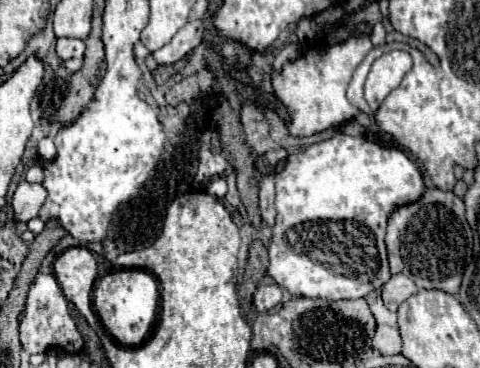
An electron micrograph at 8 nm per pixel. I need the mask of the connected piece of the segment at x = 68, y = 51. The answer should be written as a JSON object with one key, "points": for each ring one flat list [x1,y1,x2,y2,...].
{"points":[[58,39,56,53,60,59,72,59,84,55,84,41,82,39]]}

